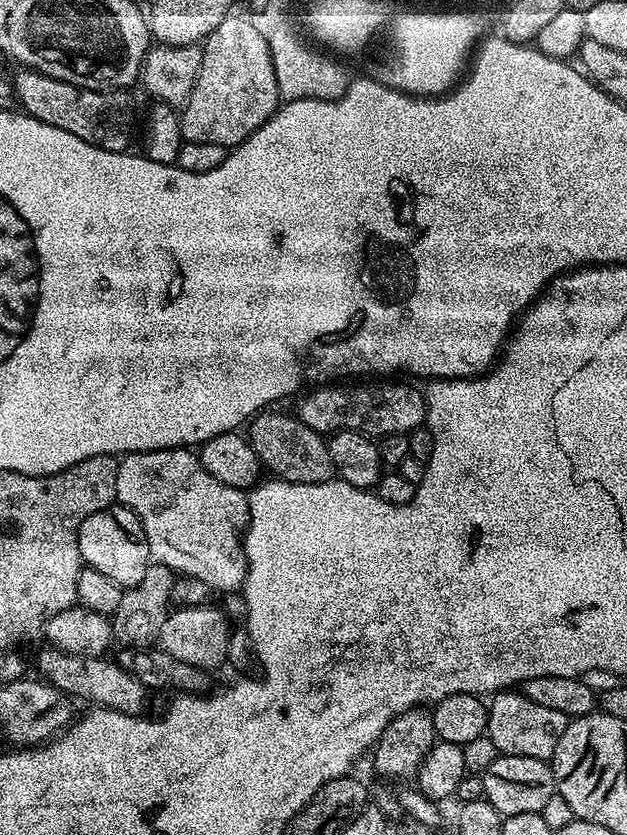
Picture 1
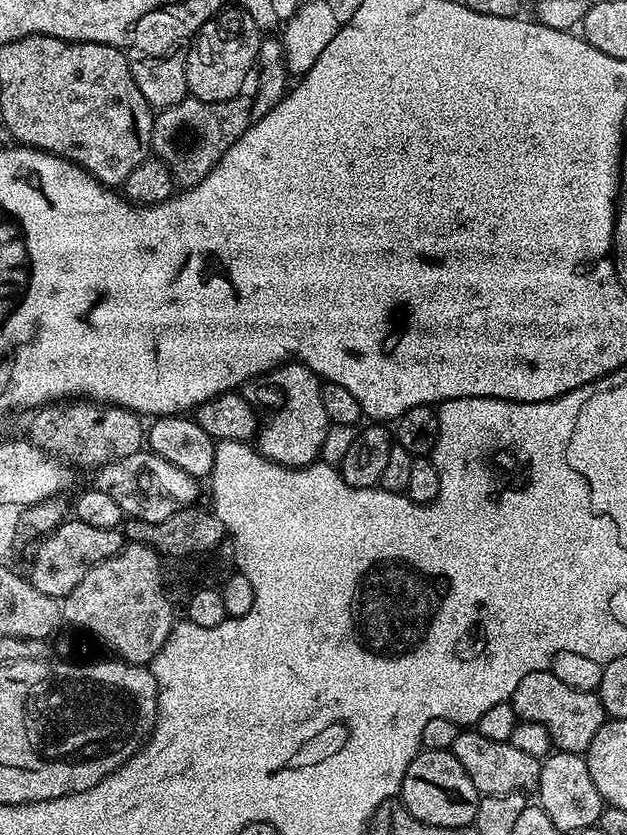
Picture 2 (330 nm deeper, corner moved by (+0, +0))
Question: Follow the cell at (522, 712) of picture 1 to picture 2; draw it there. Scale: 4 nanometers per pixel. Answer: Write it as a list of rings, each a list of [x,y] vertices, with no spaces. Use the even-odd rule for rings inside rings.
[[[551,670],[526,674],[526,678],[518,682],[518,690],[514,690],[510,703],[520,720],[546,726],[553,745],[561,752],[587,753],[590,742],[594,742],[594,734],[606,723],[606,713],[596,692],[573,690],[558,682]]]

